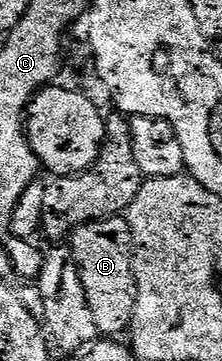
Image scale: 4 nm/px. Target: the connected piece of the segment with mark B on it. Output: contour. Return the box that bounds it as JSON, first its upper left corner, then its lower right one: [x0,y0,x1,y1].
[69,216,137,335]

